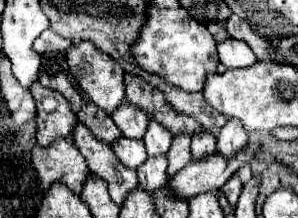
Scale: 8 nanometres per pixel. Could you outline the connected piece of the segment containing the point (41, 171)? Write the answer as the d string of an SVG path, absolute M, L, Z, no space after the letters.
M70 140L54 142L50 148L36 146L32 152L32 164L44 192L48 192L54 182L60 182L80 196L84 182L90 176L86 160Z

